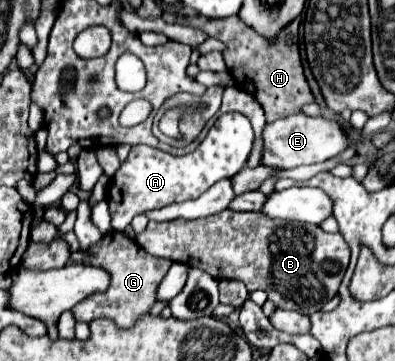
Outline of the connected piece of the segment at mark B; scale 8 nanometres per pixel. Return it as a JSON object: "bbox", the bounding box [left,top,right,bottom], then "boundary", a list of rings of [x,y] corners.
{"bbox":[135,211,349,315],"boundary":[[[219,211],[215,215],[203,219],[175,219],[165,223],[149,221],[147,229],[135,235],[137,243],[155,257],[163,257],[169,261],[179,261],[189,267],[199,267],[213,275],[215,279],[237,279],[247,285],[249,291],[261,289],[279,309],[293,309],[305,315],[311,315],[323,307],[329,299],[337,295],[339,283],[345,275],[349,265],[349,247],[339,233],[325,233],[321,227],[313,227],[311,223],[297,223],[297,221],[283,221],[271,219],[263,213],[235,213],[235,211]]]}

